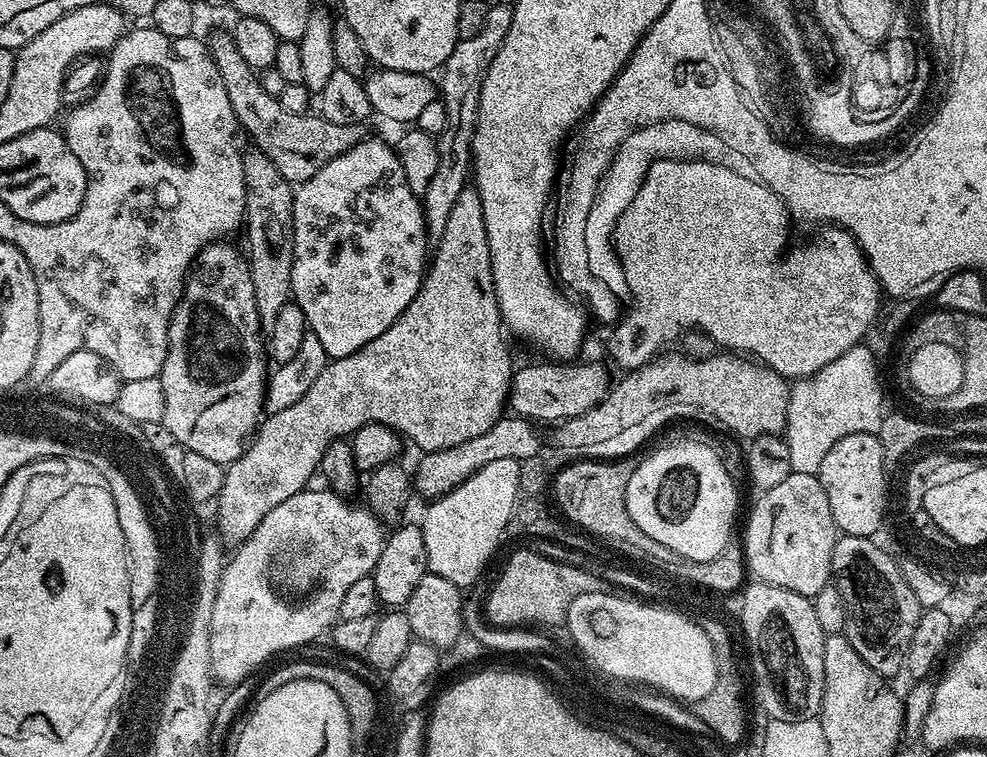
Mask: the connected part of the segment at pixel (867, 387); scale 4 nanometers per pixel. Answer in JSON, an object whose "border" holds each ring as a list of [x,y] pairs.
{"border":[[[855,344],[813,376],[805,376],[789,387],[786,439],[792,471],[815,476],[838,438],[846,438],[848,434],[879,433],[886,407],[876,364],[878,357],[870,354],[867,346]]]}

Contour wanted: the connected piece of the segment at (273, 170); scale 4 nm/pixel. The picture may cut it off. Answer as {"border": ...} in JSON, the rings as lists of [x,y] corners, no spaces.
{"border":[[[250,148],[242,154],[244,184],[244,232],[248,234],[246,259],[250,278],[254,282],[254,306],[258,310],[258,322],[261,333],[274,330],[274,321],[278,318],[282,306],[292,300],[292,267],[294,266],[294,230],[293,230],[293,185],[282,178],[277,167],[257,148]]]}

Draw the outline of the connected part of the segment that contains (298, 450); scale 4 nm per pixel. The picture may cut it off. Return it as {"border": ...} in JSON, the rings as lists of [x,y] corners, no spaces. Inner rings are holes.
{"border":[[[466,186],[462,190],[462,194],[458,194],[458,202],[454,202],[454,210],[450,210],[450,218],[446,222],[446,230],[442,230],[442,238],[435,241],[434,251],[427,261],[424,280],[420,284],[418,294],[414,294],[410,306],[406,306],[406,310],[402,310],[402,314],[396,319],[394,326],[390,326],[390,330],[386,330],[386,334],[378,334],[378,338],[374,338],[374,342],[366,342],[366,346],[362,346],[362,350],[354,350],[354,354],[346,354],[346,358],[329,360],[322,370],[322,374],[318,374],[318,378],[314,378],[314,386],[310,386],[310,390],[306,390],[306,394],[302,394],[302,398],[298,398],[298,402],[294,402],[294,406],[286,406],[286,410],[271,413],[267,417],[268,421],[265,419],[257,427],[243,454],[234,463],[224,468],[224,481],[221,484],[220,492],[214,499],[217,528],[215,531],[221,541],[228,546],[239,546],[248,540],[250,534],[254,534],[258,522],[262,522],[262,518],[266,514],[270,514],[270,510],[274,510],[274,506],[278,506],[278,502],[286,502],[286,498],[305,491],[309,487],[308,479],[314,474],[317,475],[328,444],[340,437],[351,437],[362,426],[367,424],[390,426],[399,432],[405,441],[413,440],[421,448],[419,451],[424,454],[453,448],[462,442],[470,442],[470,438],[478,438],[478,434],[486,434],[486,430],[490,430],[490,426],[494,426],[494,422],[500,420],[508,402],[508,391],[512,388],[514,363],[512,364],[512,356],[508,353],[508,344],[504,341],[504,336],[506,337],[506,332],[502,327],[500,307],[496,301],[496,291],[492,285],[490,246],[486,242],[486,222],[482,214],[482,198],[478,198],[475,187]]]}

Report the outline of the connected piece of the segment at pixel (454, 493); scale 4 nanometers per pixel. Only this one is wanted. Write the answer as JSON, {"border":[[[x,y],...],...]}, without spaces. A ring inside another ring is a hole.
{"border":[[[501,458],[498,462],[490,462],[490,466],[482,466],[466,482],[462,482],[446,495],[433,499],[432,504],[424,512],[422,519],[422,538],[426,540],[426,558],[431,575],[446,578],[446,582],[454,582],[461,590],[472,587],[484,575],[484,567],[488,559],[496,552],[500,539],[506,536],[508,521],[512,519],[512,505],[518,494],[518,474],[520,461],[514,458]]]}

